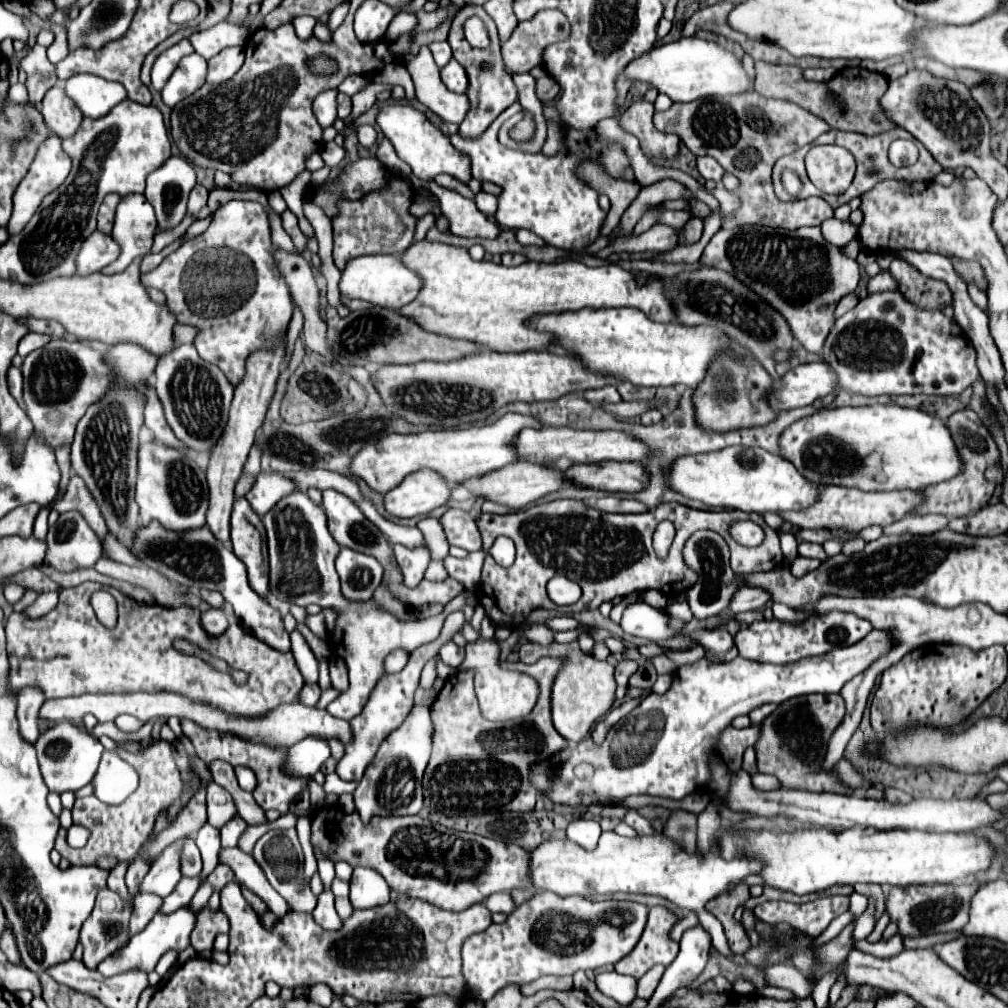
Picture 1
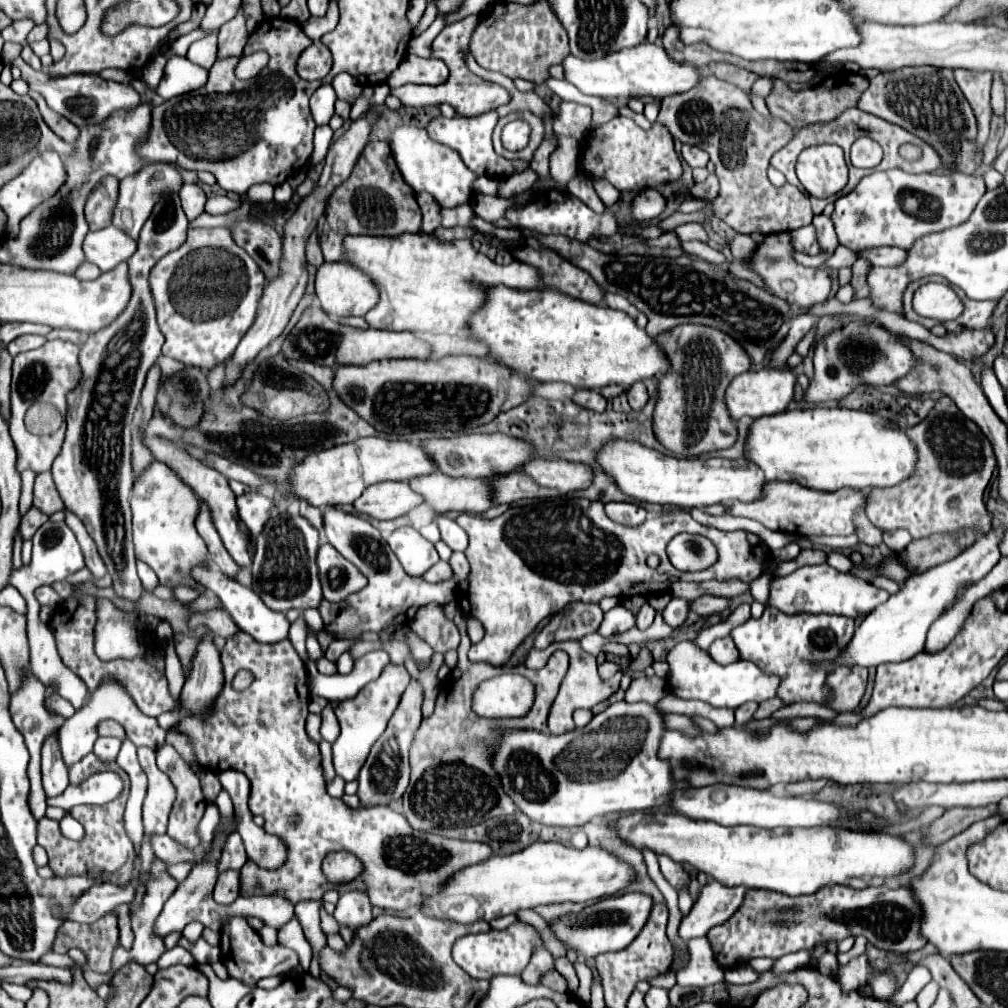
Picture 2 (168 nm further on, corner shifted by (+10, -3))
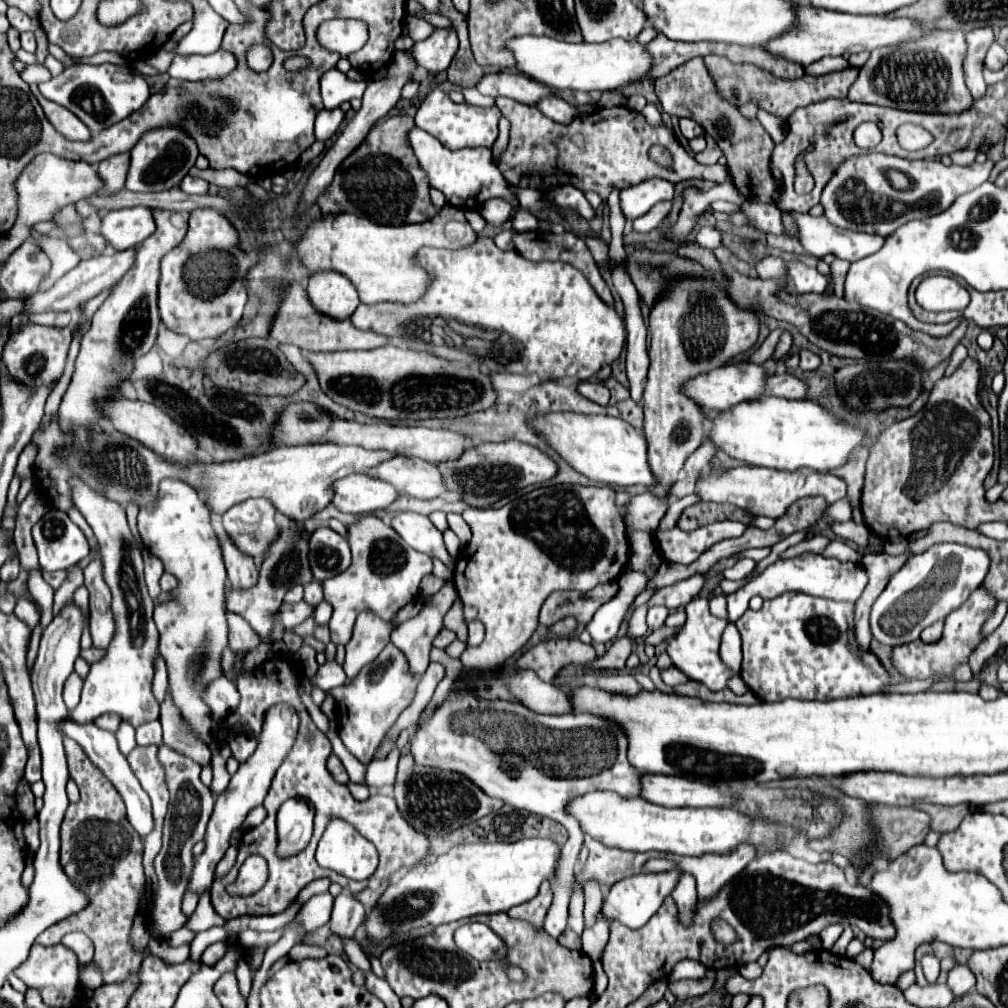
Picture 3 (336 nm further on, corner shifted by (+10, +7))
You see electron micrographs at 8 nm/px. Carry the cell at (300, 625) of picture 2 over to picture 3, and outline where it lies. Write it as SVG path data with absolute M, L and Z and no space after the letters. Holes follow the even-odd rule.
M311 582L309 586L305 586L305 594L303 594L303 600L309 602L311 606L323 602L323 594L321 594L321 582Z

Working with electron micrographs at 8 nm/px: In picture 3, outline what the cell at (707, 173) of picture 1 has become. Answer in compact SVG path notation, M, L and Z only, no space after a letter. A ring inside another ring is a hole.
M681 118L679 120L679 126L681 126L681 134L687 138L687 140L693 140L693 138L699 138L705 134L705 130L693 122L693 120L687 120L687 118Z

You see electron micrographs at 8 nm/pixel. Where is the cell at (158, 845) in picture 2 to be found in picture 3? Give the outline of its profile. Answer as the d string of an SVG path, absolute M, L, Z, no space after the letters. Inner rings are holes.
M69 718L65 722L65 734L69 738L73 738L77 744L81 744L85 754L89 756L89 760L113 782L113 786L119 790L119 794L121 794L121 798L123 798L123 802L127 806L127 820L129 820L129 824L139 832L141 838L147 838L153 832L153 828L155 828L153 814L151 814L151 802L147 800L149 796L145 794L145 790L137 782L137 776L133 774L127 758L121 754L121 750L117 746L115 734L109 732L109 730L103 730L103 728L95 726L95 724L93 726L77 726L75 722L69 722Z

